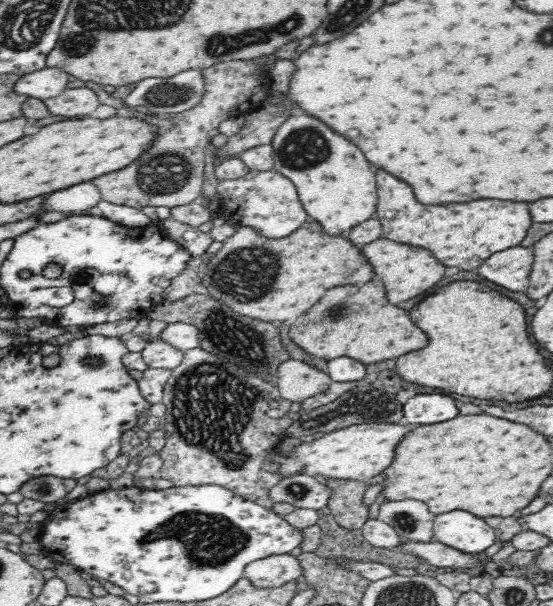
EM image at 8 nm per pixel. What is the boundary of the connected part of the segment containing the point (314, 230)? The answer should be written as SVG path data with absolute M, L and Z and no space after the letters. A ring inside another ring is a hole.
M314 220L306 221L296 232L293 232L290 236L281 239L266 239L262 237L260 233L256 232L256 229L252 227L238 227L235 232L223 241L222 247L212 256L207 266L202 267L201 280L199 288L204 288L206 295L212 297L212 299L220 302L220 305L228 306L234 313L238 315L246 316L254 320L262 320L262 322L274 322L274 320L290 320L290 318L298 318L300 314L304 314L312 304L316 304L322 294L330 288L336 288L336 286L346 286L346 284L356 284L356 286L362 286L368 281L372 281L374 276L374 270L372 265L368 264L368 260L364 259L364 255L360 253L358 248L354 247L355 244L350 242L346 236L328 236L320 231L320 223Z

